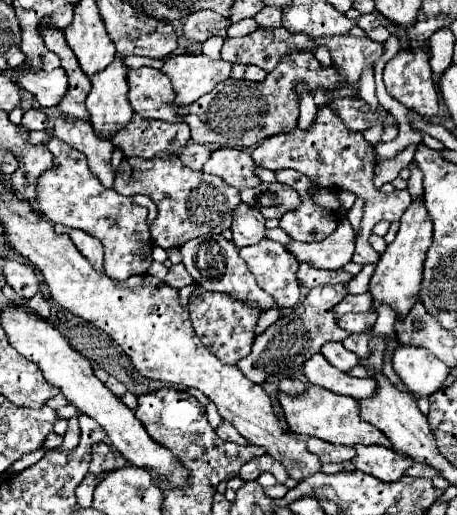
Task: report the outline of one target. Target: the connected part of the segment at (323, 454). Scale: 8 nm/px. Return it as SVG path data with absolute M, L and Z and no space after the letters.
M309 438L307 440L307 448L309 448L309 452L319 456L321 464L327 464L327 462L347 462L347 460L355 458L355 450L353 448L327 444L327 442L319 440L319 438Z

